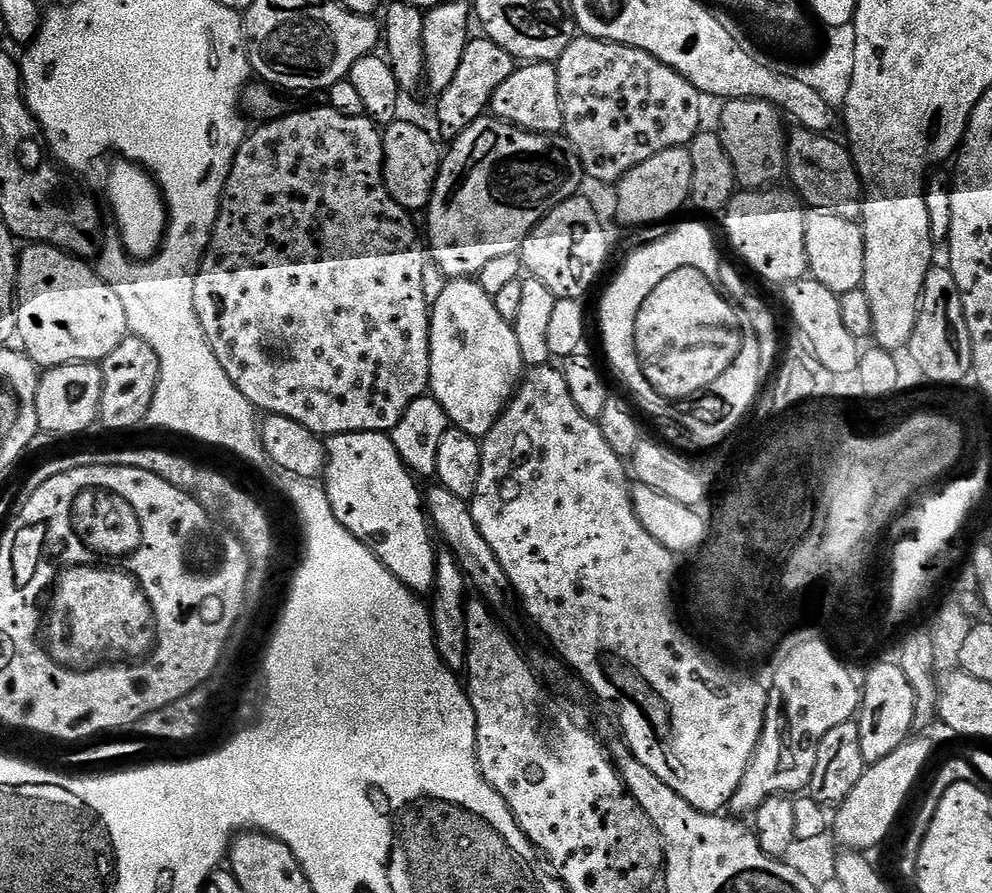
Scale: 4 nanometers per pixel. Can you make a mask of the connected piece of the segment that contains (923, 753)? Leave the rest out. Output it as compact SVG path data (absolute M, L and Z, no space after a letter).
M913 737L905 740L893 754L886 754L882 762L869 764L864 769L862 778L858 778L858 786L850 790L850 794L838 805L830 828L836 831L836 840L848 850L869 850L876 848L888 836L888 831L896 824L920 771L928 764L932 754L929 737Z

